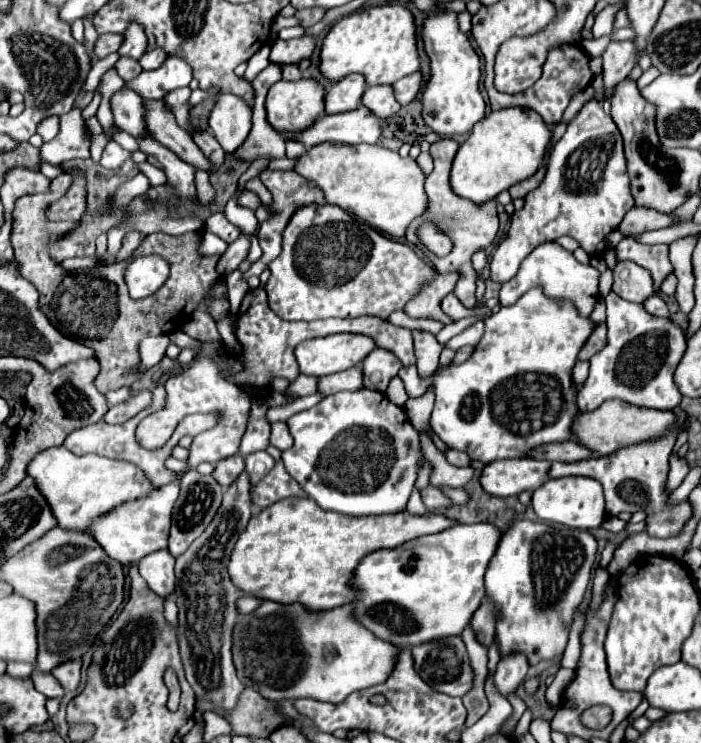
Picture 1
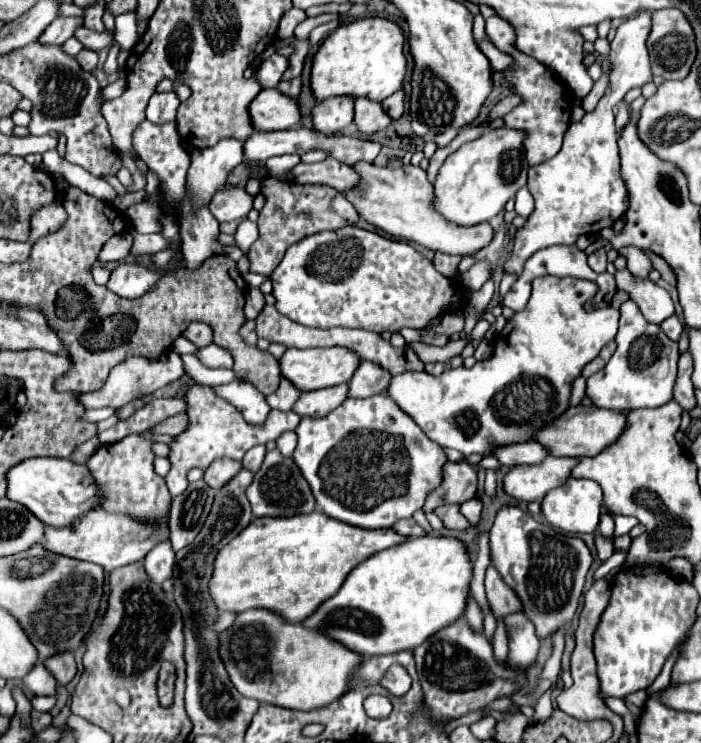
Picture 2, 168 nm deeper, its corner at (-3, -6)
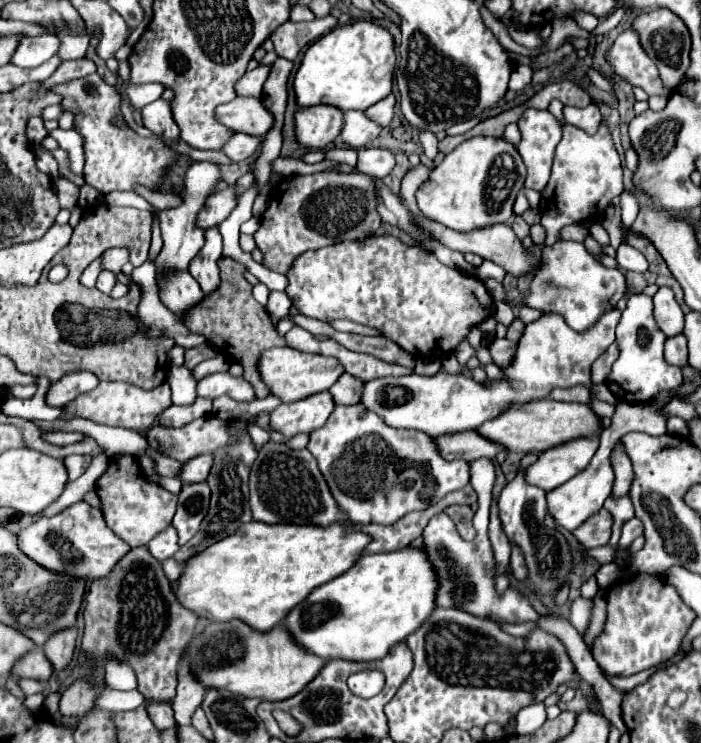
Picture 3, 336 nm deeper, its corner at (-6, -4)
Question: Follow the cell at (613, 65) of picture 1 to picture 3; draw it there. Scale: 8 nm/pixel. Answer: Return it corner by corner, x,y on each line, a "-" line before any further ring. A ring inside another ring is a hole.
592,103
590,107
564,107
564,117
568,125
576,125
578,129
586,131
588,135
594,135
602,123
600,109

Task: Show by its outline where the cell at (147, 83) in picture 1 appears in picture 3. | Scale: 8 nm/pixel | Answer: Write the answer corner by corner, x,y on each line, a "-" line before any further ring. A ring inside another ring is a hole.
154,101
150,105
146,105
142,111
142,125
146,129
150,129
154,135
162,137
164,141
178,141
180,137
180,129
172,117
170,111
170,103
168,101

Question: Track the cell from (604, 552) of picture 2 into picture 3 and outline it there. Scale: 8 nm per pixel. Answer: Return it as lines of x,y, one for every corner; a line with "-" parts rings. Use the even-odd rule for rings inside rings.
600,509
600,513
592,515
590,521
584,521
580,525
580,529
572,531
572,535
586,547
586,549
594,549
600,545
606,545
610,539
610,529
612,529
612,513
608,513
606,509

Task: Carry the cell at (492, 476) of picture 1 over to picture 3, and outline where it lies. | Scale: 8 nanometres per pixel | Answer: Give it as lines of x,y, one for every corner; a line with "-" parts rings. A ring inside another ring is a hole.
578,437
540,453
538,461
526,469
528,483
552,491
584,471
600,445
600,437

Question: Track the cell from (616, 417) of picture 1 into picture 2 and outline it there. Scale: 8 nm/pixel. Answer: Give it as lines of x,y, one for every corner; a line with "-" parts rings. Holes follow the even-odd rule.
571,405
569,411
557,423
551,423
541,435
537,435
537,441
541,441
555,457
593,457
599,455
605,447
615,443
627,427
627,413
611,411
611,409
597,409
597,407
585,407
585,405

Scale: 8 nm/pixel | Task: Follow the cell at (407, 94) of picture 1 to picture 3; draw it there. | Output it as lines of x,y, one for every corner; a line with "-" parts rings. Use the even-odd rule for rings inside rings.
388,95
388,97
384,97
382,101
378,101
376,105
368,107
368,109
364,111
364,115
366,115
368,119
372,119
376,125
386,127
386,125
390,125
390,121
392,121
392,117
394,117
394,103
396,103
394,95

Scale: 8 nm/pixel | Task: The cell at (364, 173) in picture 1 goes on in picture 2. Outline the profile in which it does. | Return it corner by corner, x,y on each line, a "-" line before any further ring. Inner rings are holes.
359,161
353,165
353,169
359,175
359,183
357,187
345,191
343,195
355,205
359,217
375,225
377,229
383,229
385,233
397,239
419,243
423,247
429,247
433,251
443,251
449,255
475,255
491,241
493,229
489,223
461,227
441,217
441,213
435,209
433,185
427,181
427,173
421,167
409,163
391,169
391,167
379,167
375,163

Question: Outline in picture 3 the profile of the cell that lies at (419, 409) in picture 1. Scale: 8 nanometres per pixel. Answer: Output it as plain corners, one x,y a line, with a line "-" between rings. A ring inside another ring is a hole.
480,457
470,463
470,485
478,493
478,513
476,513
476,539
464,541
454,521
446,515
434,515
428,525
428,545
426,555
432,561
432,567
436,569
436,607
456,607
460,611
468,611
476,617
484,617
490,621
506,621
506,623
524,623
524,621
538,621
538,613
528,601
524,593
520,593
516,587
508,587
504,593
496,591
496,561
492,553
492,545
488,539
488,513
492,503
492,487
496,481
494,463
488,457

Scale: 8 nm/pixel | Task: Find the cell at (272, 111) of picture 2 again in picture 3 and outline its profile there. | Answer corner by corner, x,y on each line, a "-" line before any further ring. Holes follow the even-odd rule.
236,97
230,103
216,107
216,121
234,133
262,137
272,127
272,115
264,109
260,97

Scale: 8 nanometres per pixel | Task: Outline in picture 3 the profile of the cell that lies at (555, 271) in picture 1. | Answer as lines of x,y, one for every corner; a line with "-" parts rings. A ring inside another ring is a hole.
558,241
554,245
544,247
542,257
544,265
540,265
532,279
526,305
540,311
562,315
564,321
578,333
584,333
590,327
594,327
600,321
600,317
606,311
614,309
616,303
624,297
624,275
618,269
608,269
600,265
596,259
592,263
592,255
586,251
582,243

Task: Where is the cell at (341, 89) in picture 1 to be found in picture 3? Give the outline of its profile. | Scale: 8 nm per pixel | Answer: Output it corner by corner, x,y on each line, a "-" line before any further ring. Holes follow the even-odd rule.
330,105
304,107
294,113
294,135
296,141
306,149
326,149
344,125
342,111

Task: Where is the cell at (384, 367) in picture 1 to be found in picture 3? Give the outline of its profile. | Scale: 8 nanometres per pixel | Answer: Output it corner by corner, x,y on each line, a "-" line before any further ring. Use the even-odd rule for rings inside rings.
344,373
328,391
336,405
354,405
360,401
360,385
362,381
356,381
356,377
348,377
348,373

